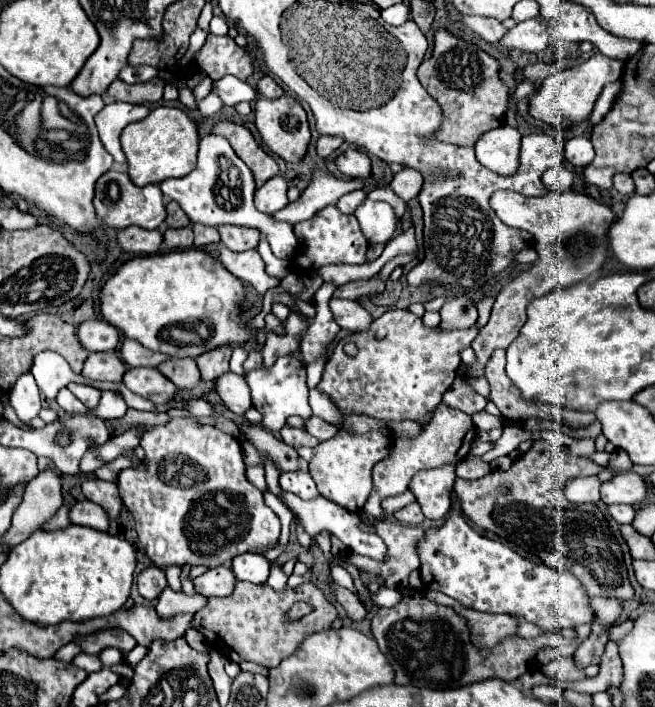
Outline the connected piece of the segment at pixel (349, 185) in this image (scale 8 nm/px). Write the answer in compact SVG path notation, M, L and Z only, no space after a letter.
M317 167L317 169L313 169L313 177L311 177L309 185L301 191L299 199L289 203L285 209L273 213L271 217L277 219L277 221L287 221L291 225L307 221L317 211L321 211L323 207L335 205L337 199L343 193L361 189L365 183L371 183L371 181L373 179L349 179L349 181L343 181L343 179L337 179L337 177L329 175L329 173L325 173L321 167Z

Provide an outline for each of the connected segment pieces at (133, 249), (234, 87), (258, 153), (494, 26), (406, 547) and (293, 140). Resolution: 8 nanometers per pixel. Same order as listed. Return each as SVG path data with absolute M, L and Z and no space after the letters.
M127 227L127 229L121 229L117 233L117 241L119 241L121 249L127 251L127 253L153 255L153 253L159 251L163 237L161 237L159 229L147 231L147 229L141 229L141 227Z
M225 75L225 79L217 79L213 81L213 89L215 95L219 95L219 99L225 105L237 105L241 101L253 101L257 97L257 91L253 87L249 87L245 81Z
M221 121L213 127L213 133L225 137L231 143L233 151L243 159L243 163L247 163L247 167L255 175L255 187L261 187L267 179L279 173L275 159L271 159L271 155L257 145L249 129L245 129L243 125Z
M463 15L461 23L467 25L475 35L483 37L489 43L497 43L505 35L505 31L507 31L499 21L487 19L487 17L473 17L473 15L467 17L467 15Z
M361 511L359 517L361 517L363 521L369 521L369 523L371 523L371 527L375 529L375 533L385 541L385 545L387 545L387 553L385 553L385 559L383 559L381 563L377 563L375 559L357 555L357 553L351 553L351 557L349 557L347 561L351 561L351 565L357 567L357 569L363 571L363 573L383 577L385 587L405 589L407 583L409 583L409 575L411 575L411 571L415 571L415 569L419 567L419 557L417 557L417 551L415 551L415 541L421 537L423 529L421 529L421 527L405 527L405 525L399 525L399 523L391 523L391 521L387 521L387 519L369 519L363 511Z
M283 95L279 99L259 97L255 103L255 127L259 129L263 143L273 153L277 153L279 157L283 157L285 161L291 161L291 163L297 163L303 159L305 149L311 139L311 133L309 133L307 115L295 97L289 97L289 95Z

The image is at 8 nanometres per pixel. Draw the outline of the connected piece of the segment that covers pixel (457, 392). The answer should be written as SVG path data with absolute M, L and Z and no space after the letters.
M460 369L457 371L457 379L455 383L451 385L449 391L445 391L443 395L443 403L449 405L449 407L455 407L455 409L461 409L465 413L475 413L475 411L483 411L485 409L485 403L487 399L483 395L479 395L477 391L473 391L459 373Z

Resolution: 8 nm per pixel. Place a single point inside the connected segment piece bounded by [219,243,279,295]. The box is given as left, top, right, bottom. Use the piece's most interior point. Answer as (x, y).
(249, 266)

